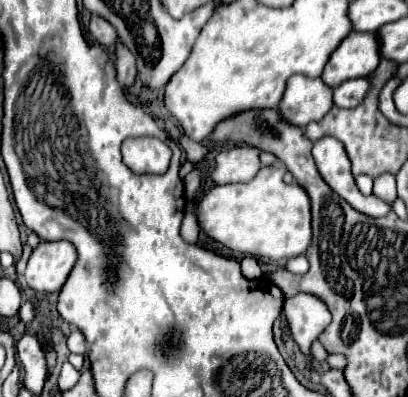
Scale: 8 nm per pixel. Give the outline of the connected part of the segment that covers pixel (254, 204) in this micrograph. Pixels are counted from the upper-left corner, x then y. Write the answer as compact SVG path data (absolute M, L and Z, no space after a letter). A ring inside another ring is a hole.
M262 166L246 184L212 186L200 198L192 200L200 230L238 254L268 260L288 260L304 254L312 240L310 198L296 182L286 184L282 180L284 174L286 168L282 166Z

